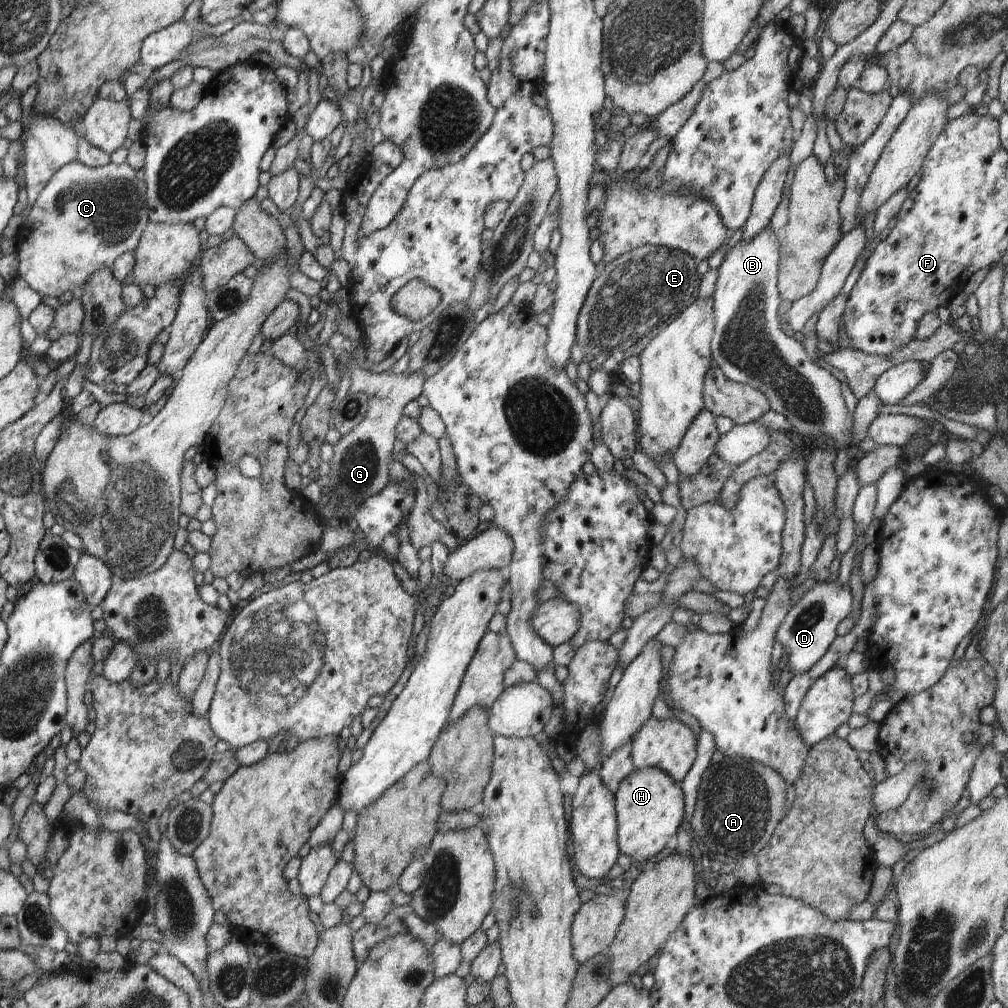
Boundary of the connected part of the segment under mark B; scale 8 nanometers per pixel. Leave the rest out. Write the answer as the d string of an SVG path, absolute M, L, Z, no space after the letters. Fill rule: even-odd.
M766 226L764 231L761 231L757 236L754 236L751 240L740 241L739 243L726 254L723 259L722 265L718 269L718 279L715 285L715 292L713 295L713 314L715 321L715 330L711 341L711 356L712 363L728 378L736 383L743 383L752 386L759 392L762 392L766 399L769 401L769 406L771 411L780 414L783 418L788 420L789 425L793 427L792 434L799 436L799 441L804 444L809 445L815 443L816 440L820 438L828 438L833 441L834 447L836 449L846 445L851 444L851 427L853 424L853 412L848 411L846 407L845 400L842 395L841 384L838 378L831 374L828 370L820 368L813 360L807 356L805 348L802 342L796 341L792 336L786 336L782 331L779 324L778 307L780 306L781 299L779 296L779 289L777 288L777 279L779 276L779 240L777 239L778 232L774 232L771 226Z

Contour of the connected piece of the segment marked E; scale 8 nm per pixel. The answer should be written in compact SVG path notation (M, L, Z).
M645 245L625 253L606 265L592 284L579 318L575 340L584 348L591 371L601 369L610 358L612 350L624 348L648 336L654 328L670 324L699 296L703 276L698 270L698 260L686 252L667 247Z

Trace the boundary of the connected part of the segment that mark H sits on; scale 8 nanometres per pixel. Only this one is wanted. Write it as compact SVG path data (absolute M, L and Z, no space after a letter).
M658 768L635 769L622 784L619 792L615 794L615 808L618 822L617 840L618 847L622 854L629 856L632 862L643 862L651 858L656 858L660 852L666 848L670 837L678 834L678 830L683 824L683 814L685 812L685 796L679 784L662 770Z

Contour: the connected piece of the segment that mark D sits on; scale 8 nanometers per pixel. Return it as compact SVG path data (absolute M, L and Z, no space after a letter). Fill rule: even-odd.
M835 577L823 583L818 582L814 588L806 592L806 596L792 606L784 622L776 632L776 642L782 645L788 656L786 667L796 676L808 672L832 646L836 640L836 628L852 613L853 596L848 585L840 586Z

